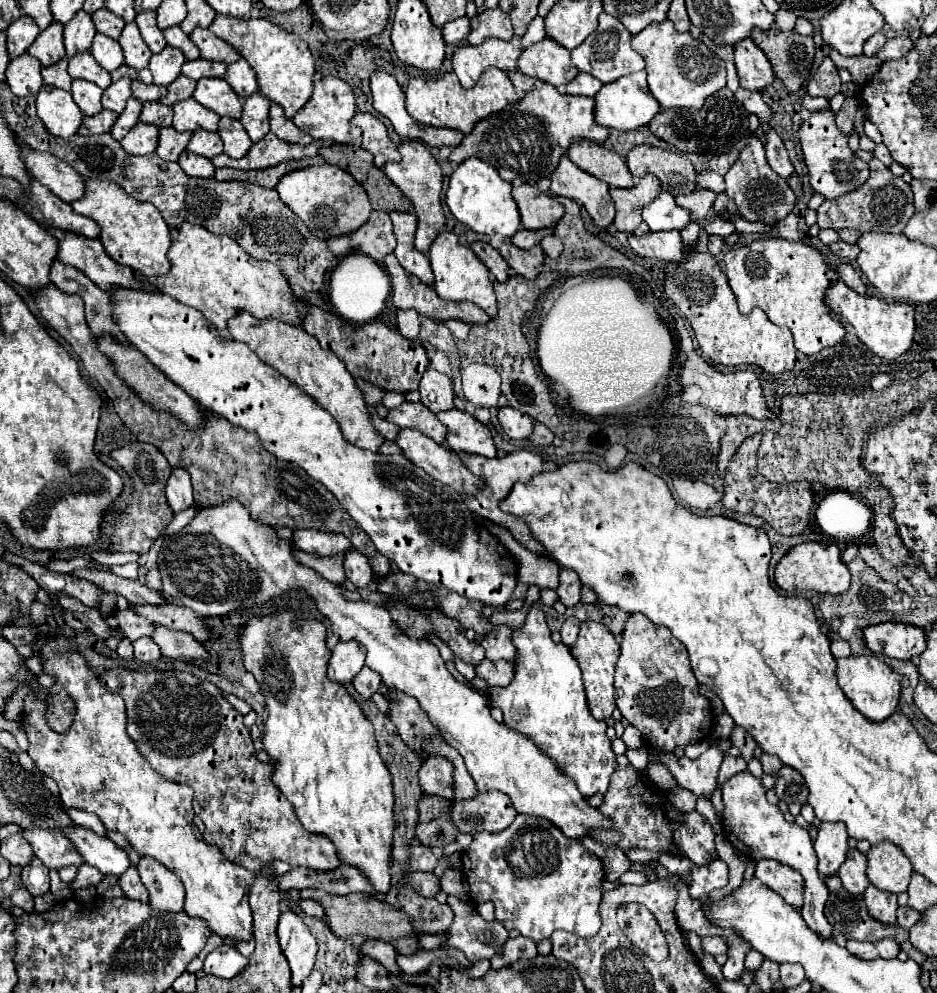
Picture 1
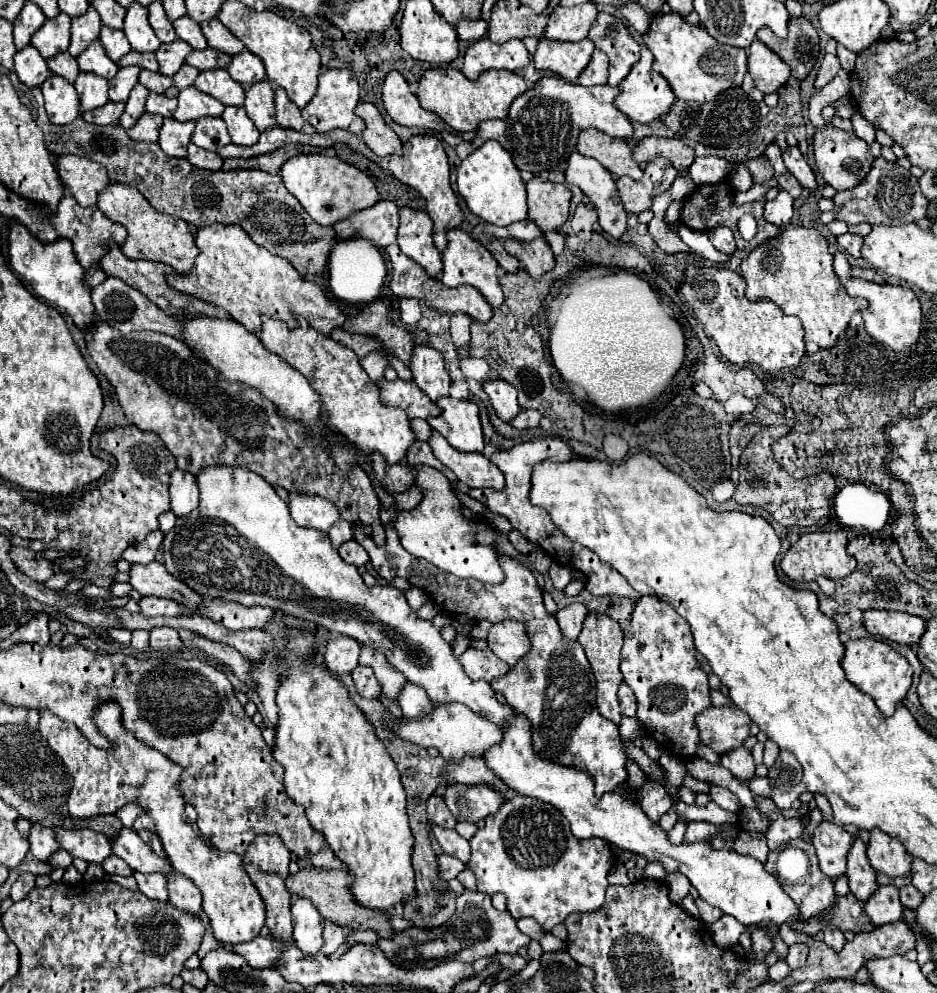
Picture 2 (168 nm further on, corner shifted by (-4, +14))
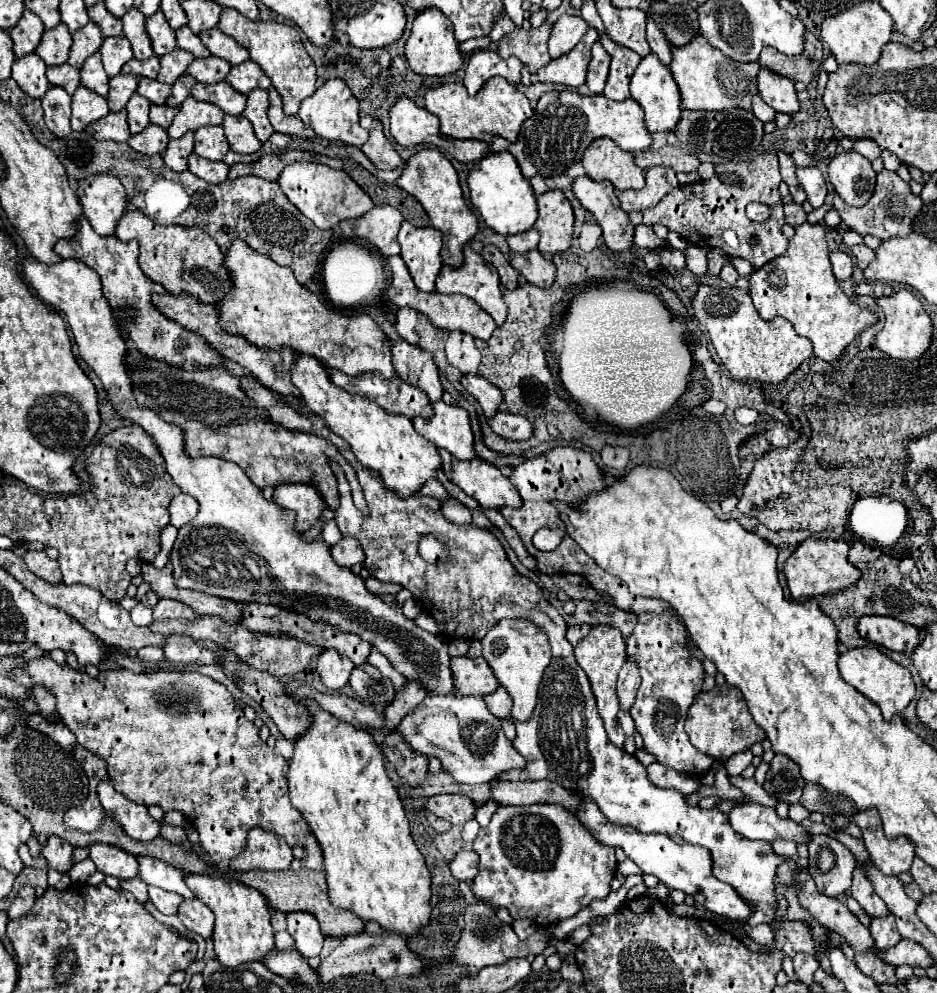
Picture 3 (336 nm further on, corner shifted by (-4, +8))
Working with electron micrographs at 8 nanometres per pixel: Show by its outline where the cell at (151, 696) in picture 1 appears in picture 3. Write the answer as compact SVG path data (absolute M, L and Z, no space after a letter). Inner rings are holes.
M40 656L40 658L34 658L34 660L28 660L24 662L24 666L20 668L14 668L10 672L10 678L26 688L34 688L34 686L44 686L46 690L50 690L56 698L56 714L60 716L62 724L68 726L76 740L86 748L90 750L92 754L100 756L106 760L108 764L108 774L112 778L112 784L118 792L122 792L128 800L134 800L136 804L144 804L144 806L160 806L164 812L170 812L170 810L178 810L185 814L192 822L192 826L196 830L200 830L200 844L202 848L206 850L208 858L212 864L216 866L228 866L228 862L232 858L236 858L240 852L244 852L246 848L246 838L248 838L248 832L252 828L264 828L268 832L274 832L278 836L282 836L292 848L298 846L298 834L300 834L300 842L304 844L306 836L308 836L308 826L306 822L302 820L300 812L296 812L296 808L292 808L290 800L288 800L288 786L286 786L286 780L284 780L284 768L286 768L286 758L282 758L280 754L274 752L274 748L268 748L266 742L260 740L258 736L258 730L256 726L246 720L242 708L234 702L232 694L226 690L224 684L218 684L216 680L200 674L200 672L176 672L176 670L152 670L152 672L142 672L142 674L136 674L132 670L104 670L100 672L98 676L88 676L86 672L80 672L80 670L74 670L70 668L68 664L58 664L54 662L50 656Z

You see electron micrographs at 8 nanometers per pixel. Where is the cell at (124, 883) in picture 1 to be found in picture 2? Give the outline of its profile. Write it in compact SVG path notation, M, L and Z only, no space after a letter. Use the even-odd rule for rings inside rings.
M136 872L134 878L138 880L140 892L144 892L150 900L168 902L168 878L164 878L162 874L142 874L142 872Z

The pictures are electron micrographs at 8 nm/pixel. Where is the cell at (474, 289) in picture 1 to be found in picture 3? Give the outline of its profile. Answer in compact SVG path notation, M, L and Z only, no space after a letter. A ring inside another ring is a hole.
M468 244L464 246L464 262L458 268L452 266L442 266L438 278L436 278L436 290L442 294L464 294L468 298L472 298L474 302L478 302L482 306L482 310L486 310L494 322L498 326L504 324L504 316L506 316L506 304L502 300L502 292L500 292L500 280L498 280L498 272L496 268L492 268L492 264L486 264L484 258L480 254L476 254Z

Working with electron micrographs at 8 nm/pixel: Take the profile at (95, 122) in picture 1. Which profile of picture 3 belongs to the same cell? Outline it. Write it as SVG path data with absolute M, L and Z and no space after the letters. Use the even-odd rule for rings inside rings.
M126 110L110 112L108 116L96 120L92 124L92 136L98 140L114 140L114 142L126 142L130 136L128 122L126 122Z

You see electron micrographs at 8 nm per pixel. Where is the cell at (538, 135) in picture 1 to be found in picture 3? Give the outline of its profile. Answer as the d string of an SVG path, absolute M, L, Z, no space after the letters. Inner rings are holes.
M562 90L562 92L546 92L546 94L542 94L542 98L538 100L538 114L534 114L534 116L530 116L528 120L524 120L524 124L522 124L522 128L520 128L520 134L518 134L518 138L516 138L516 142L508 142L508 140L504 140L502 136L494 136L492 138L492 142L490 142L490 152L498 152L498 150L508 150L514 158L516 158L516 162L518 162L518 166L520 166L520 170L522 170L522 174L524 174L524 178L532 178L532 176L536 176L536 174L540 174L542 178L548 178L548 176L556 176L556 174L564 174L572 164L576 164L576 162L580 162L580 158L582 158L582 154L584 154L584 148L592 142L592 140L596 140L596 138L602 138L602 136L608 136L608 138L612 138L622 150L628 150L628 152L632 152L632 150L648 150L650 148L650 144L652 144L652 138L650 138L650 134L648 134L648 130L644 128L644 112L642 112L642 108L640 108L640 104L636 104L636 100L632 100L632 98L626 98L626 100L622 100L622 102L616 102L616 100L610 100L610 98L606 98L606 96L580 96L576 90Z

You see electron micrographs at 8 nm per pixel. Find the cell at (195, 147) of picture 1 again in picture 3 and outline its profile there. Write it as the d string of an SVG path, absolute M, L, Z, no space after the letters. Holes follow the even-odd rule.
M204 126L196 130L194 152L198 156L204 156L208 160L222 160L228 150L230 148L222 126Z

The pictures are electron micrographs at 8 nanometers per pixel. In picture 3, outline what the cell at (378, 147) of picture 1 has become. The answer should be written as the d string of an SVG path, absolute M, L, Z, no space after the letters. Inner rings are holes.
M360 116L360 124L370 132L368 142L362 146L362 152L370 158L370 162L380 170L392 170L402 164L400 154L394 150L390 140L382 132L382 122L374 116Z

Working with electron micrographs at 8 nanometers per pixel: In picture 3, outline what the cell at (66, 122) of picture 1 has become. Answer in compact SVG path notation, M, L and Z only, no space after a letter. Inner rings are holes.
M52 86L42 98L46 126L60 138L66 138L72 132L72 128L70 128L70 102L72 102L70 94L60 86Z

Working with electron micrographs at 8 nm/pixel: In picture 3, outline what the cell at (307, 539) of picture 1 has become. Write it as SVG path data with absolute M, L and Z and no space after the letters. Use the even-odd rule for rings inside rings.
M278 484L274 502L296 512L296 528L300 528L300 532L314 528L326 510L320 494L306 484Z

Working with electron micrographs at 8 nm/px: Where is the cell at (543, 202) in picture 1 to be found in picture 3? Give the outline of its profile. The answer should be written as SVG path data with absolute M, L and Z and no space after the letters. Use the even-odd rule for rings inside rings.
M548 190L536 196L538 220L534 228L540 232L538 250L552 258L556 252L570 248L574 236L574 210L562 190Z

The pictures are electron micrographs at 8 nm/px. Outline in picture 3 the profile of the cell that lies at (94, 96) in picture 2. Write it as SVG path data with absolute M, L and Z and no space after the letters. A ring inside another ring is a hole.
M78 86L72 96L72 130L84 130L88 124L100 120L110 112L104 96Z

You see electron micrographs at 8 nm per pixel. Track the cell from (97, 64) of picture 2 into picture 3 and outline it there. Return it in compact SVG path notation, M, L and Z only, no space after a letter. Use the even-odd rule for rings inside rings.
M94 52L84 64L82 64L82 86L106 96L108 94L108 74L102 68L100 52Z

